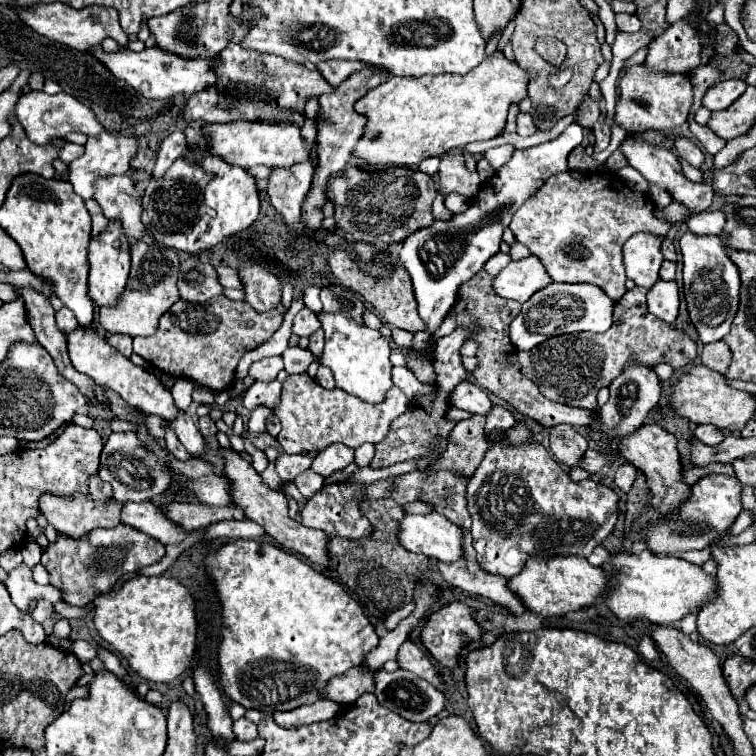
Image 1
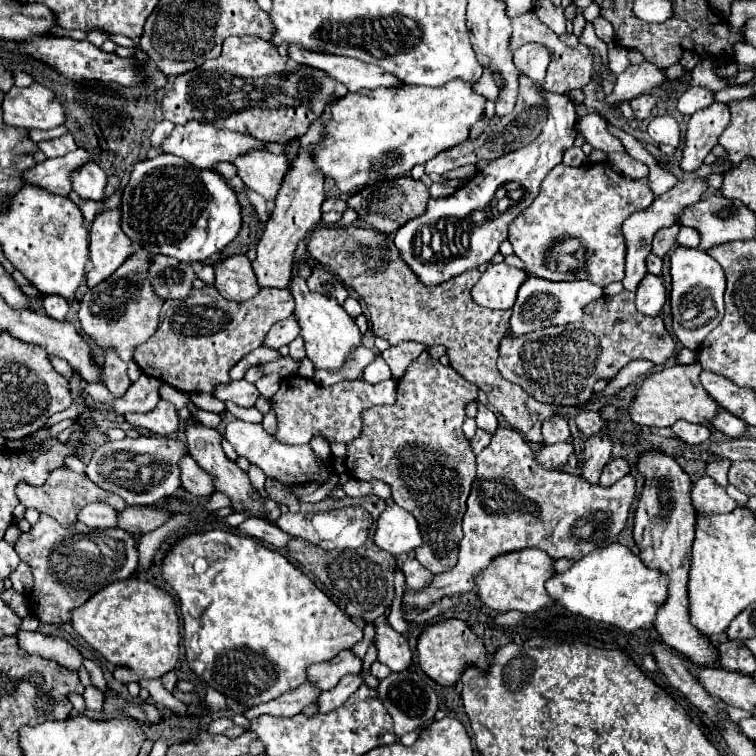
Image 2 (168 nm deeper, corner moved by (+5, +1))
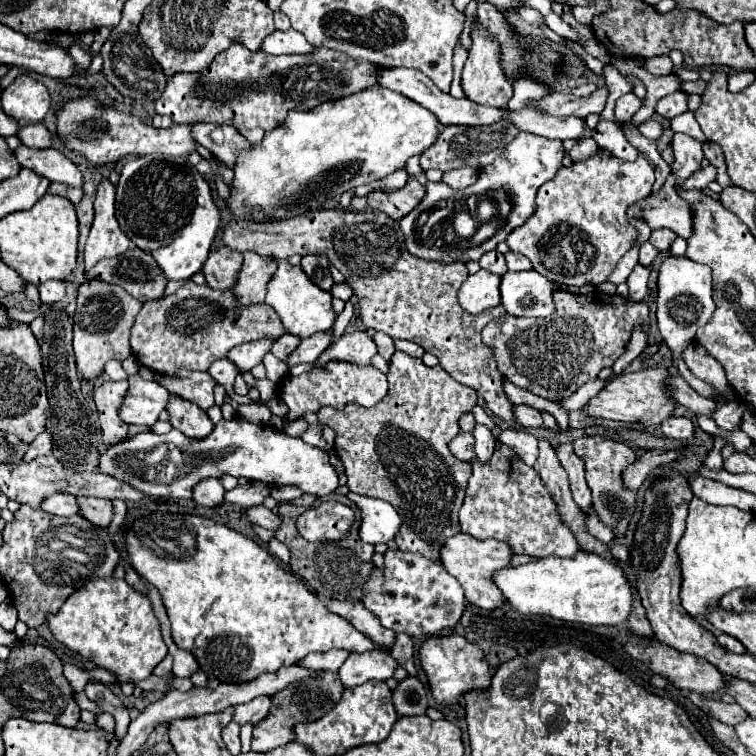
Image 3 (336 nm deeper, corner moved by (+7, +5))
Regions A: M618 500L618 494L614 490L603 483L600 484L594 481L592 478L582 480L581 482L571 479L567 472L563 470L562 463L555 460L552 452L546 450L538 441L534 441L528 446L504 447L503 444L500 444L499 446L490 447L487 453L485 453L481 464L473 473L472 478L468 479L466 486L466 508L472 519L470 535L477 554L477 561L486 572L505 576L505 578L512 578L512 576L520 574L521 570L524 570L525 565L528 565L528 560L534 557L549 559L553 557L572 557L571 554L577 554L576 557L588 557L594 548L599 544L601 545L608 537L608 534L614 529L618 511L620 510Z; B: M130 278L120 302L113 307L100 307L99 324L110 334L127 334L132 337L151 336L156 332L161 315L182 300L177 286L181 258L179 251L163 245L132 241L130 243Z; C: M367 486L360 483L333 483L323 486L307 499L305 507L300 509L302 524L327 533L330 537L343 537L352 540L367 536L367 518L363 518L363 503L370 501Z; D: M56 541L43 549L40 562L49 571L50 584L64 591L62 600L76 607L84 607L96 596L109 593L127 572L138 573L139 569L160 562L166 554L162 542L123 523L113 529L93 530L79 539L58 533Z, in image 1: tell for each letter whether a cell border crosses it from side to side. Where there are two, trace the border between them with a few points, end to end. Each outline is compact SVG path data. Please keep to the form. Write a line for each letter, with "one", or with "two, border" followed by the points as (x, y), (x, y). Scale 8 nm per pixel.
A: one
B: one
C: one
D: one

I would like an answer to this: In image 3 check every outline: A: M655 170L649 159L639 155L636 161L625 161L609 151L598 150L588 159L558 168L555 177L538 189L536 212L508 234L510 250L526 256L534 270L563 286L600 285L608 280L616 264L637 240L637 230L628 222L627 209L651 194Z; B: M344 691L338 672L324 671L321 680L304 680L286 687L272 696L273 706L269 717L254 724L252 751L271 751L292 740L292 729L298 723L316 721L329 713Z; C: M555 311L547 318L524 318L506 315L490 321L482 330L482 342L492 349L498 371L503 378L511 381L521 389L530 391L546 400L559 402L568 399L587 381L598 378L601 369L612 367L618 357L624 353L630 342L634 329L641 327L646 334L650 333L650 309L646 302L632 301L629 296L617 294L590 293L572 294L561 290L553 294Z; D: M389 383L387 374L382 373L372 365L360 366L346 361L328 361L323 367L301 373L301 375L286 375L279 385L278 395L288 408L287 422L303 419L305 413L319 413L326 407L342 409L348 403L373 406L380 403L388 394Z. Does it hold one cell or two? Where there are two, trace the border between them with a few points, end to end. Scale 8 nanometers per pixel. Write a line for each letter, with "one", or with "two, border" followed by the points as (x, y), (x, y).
A: one
B: one
C: one
D: one

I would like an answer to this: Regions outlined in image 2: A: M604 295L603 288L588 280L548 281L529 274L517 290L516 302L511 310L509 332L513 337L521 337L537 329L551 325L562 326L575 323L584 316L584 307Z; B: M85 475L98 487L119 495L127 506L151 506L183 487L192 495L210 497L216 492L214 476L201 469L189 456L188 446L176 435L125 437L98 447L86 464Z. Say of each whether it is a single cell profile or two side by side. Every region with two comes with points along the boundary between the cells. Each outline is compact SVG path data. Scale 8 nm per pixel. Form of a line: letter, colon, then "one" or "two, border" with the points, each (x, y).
A: one
B: two, border (188, 456), (185, 455), (178, 464), (181, 485)

